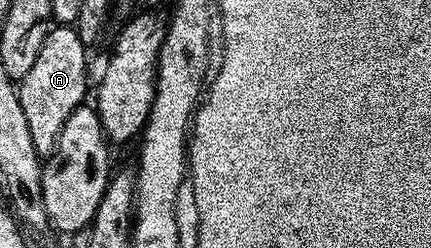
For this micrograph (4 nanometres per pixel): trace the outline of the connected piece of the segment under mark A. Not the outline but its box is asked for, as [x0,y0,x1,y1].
[18,26,88,158]

